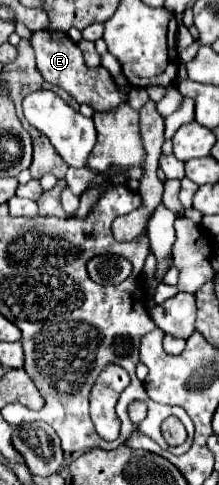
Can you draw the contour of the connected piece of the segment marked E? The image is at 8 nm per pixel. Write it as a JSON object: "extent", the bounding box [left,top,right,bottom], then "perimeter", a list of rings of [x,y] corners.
{"extent":[31,29,127,111],"perimeter":[[[49,29],[35,31],[31,37],[31,45],[35,49],[37,69],[43,75],[43,79],[47,83],[53,83],[53,85],[65,89],[77,103],[87,103],[95,111],[107,111],[107,109],[115,109],[119,103],[127,101],[127,97],[117,91],[113,77],[103,67],[99,67],[99,69],[85,67],[79,47],[69,39],[67,33],[49,31]]]}

